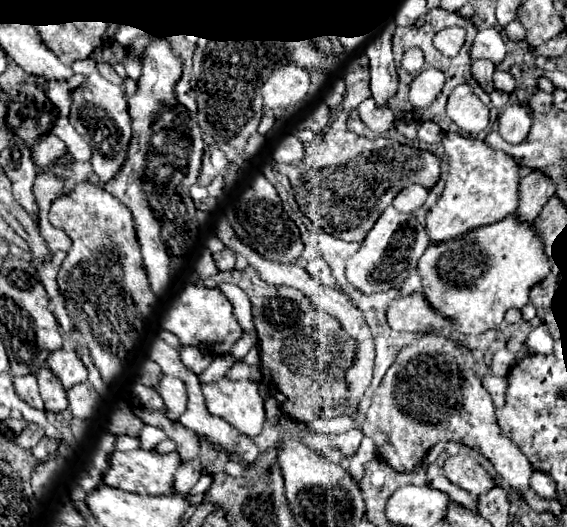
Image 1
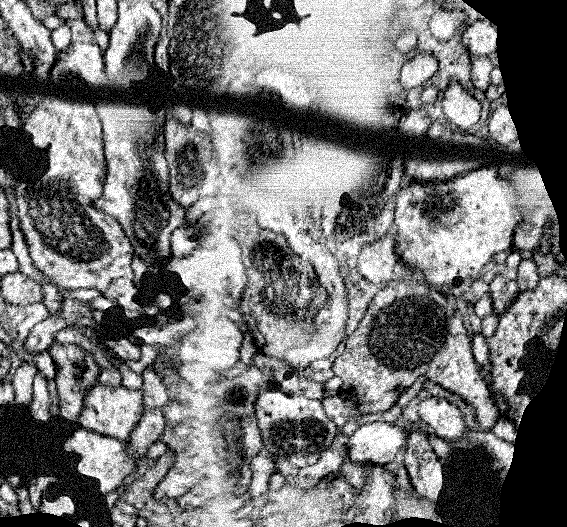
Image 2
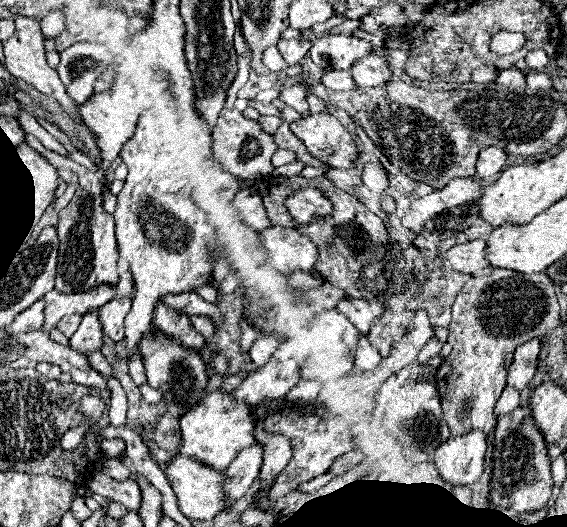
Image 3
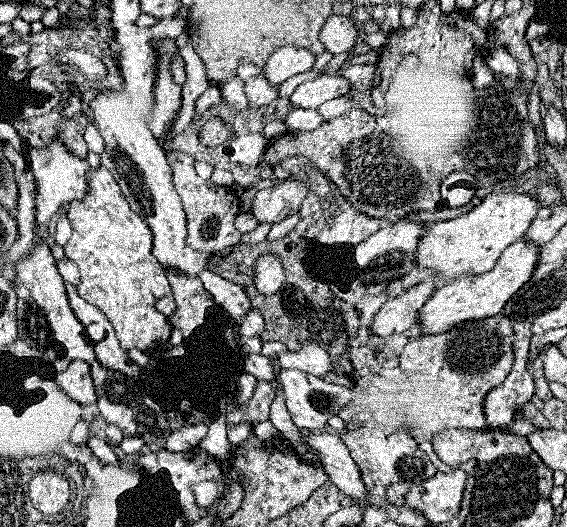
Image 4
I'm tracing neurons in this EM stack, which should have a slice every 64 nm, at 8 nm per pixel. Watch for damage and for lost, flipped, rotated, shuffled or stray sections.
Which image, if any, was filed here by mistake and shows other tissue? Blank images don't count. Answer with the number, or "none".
none

